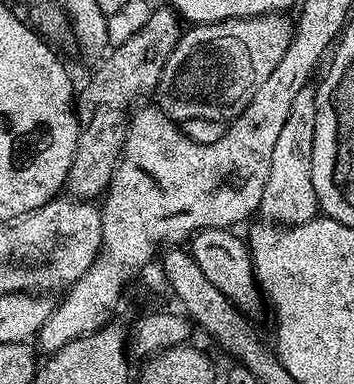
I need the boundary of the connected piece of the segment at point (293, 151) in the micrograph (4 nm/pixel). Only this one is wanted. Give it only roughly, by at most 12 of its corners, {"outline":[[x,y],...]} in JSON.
{"outline":[[317,91],[291,103],[263,184],[262,219],[318,217],[311,154]]}

